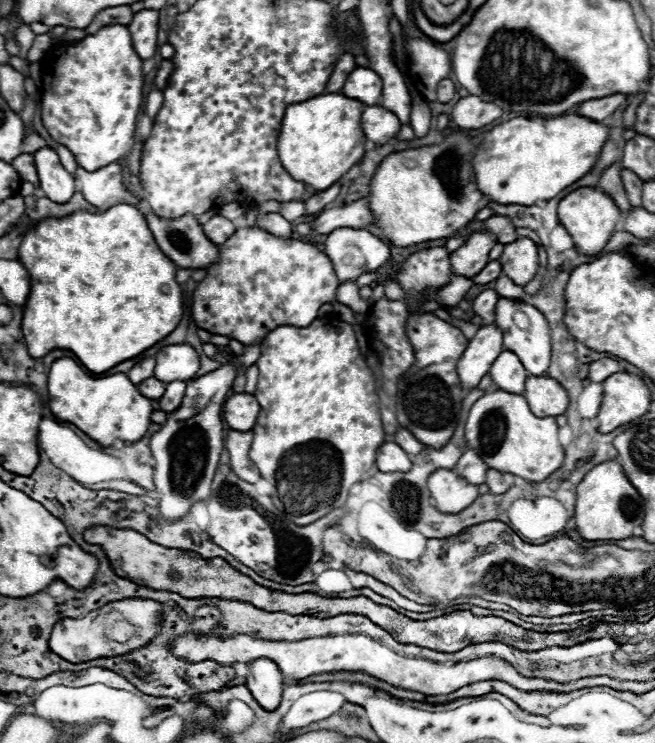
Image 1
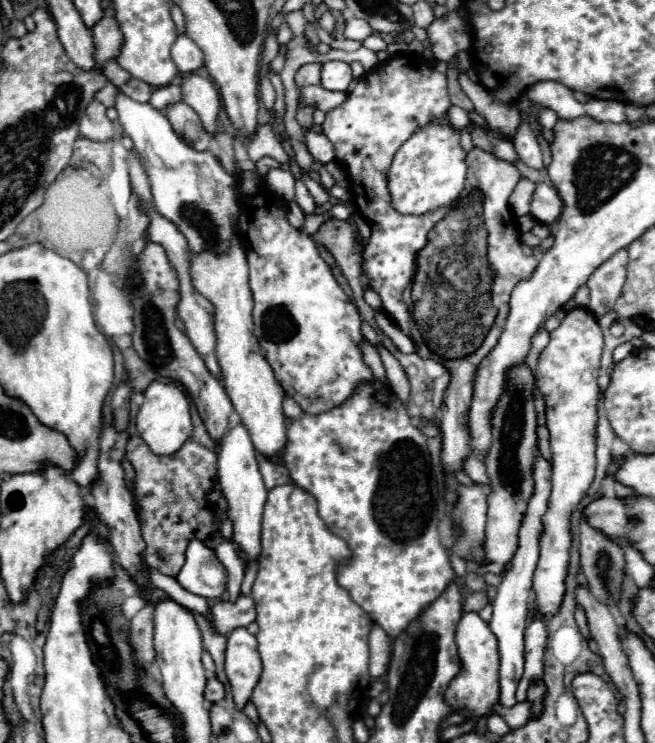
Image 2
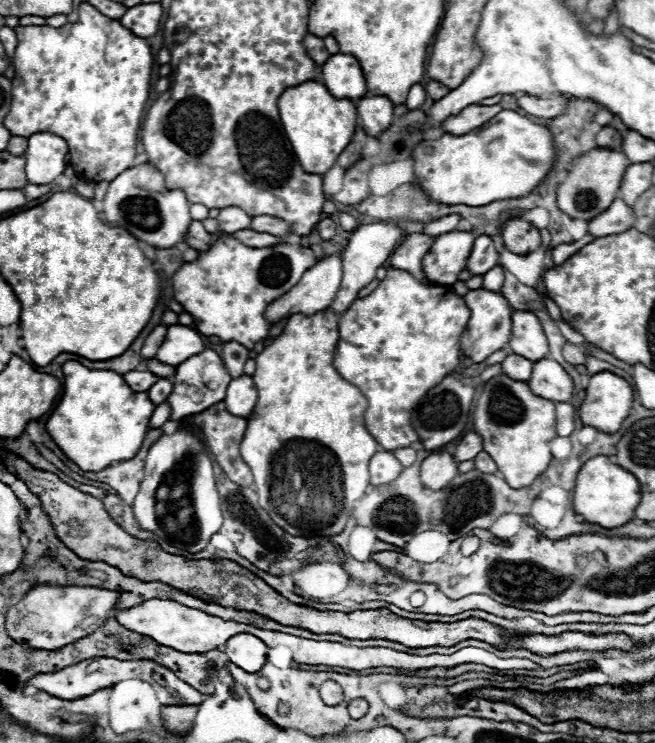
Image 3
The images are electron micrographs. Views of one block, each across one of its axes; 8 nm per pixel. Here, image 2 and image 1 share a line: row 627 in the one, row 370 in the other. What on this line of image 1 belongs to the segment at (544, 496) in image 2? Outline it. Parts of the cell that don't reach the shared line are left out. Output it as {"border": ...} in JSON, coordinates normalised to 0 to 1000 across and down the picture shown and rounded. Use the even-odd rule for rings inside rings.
{"border":[[[769,471],[751,490],[748,506],[754,517],[763,525],[782,528],[782,530],[797,530],[800,528],[800,514],[806,509],[806,501],[800,498],[797,487],[788,482],[788,476]]]}

